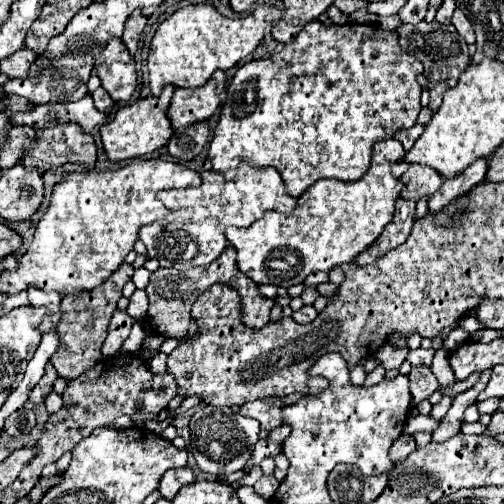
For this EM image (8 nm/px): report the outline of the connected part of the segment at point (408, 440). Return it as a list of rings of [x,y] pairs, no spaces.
[[[402,434],[400,440],[396,440],[396,444],[392,444],[392,448],[390,448],[390,460],[392,460],[394,464],[398,464],[398,462],[402,462],[412,450],[416,450],[414,436]]]

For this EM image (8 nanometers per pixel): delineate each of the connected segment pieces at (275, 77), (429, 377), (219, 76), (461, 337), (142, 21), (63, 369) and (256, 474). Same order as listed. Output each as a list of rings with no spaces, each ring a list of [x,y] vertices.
[[[318,20],[308,22],[296,38],[284,44],[278,52],[262,60],[246,62],[234,74],[208,150],[212,168],[226,180],[232,180],[238,162],[250,162],[256,168],[272,166],[280,172],[286,192],[294,198],[320,178],[344,182],[360,180],[370,166],[372,146],[378,140],[392,138],[396,130],[416,124],[422,108],[422,88],[416,80],[420,72],[422,62],[402,52],[396,32],[388,32],[378,24],[326,26]]]
[[[428,366],[410,370],[410,394],[412,394],[414,404],[430,398],[430,394],[436,390],[438,390],[438,380]]]
[[[216,70],[212,78],[198,88],[176,88],[168,108],[174,128],[184,128],[194,122],[208,120],[220,106],[226,90],[226,72]]]
[[[461,328],[453,329],[444,341],[443,347],[448,350],[448,352],[451,352],[463,344],[468,337],[468,332],[462,330]]]
[[[136,10],[136,12],[126,20],[122,40],[124,40],[124,44],[126,44],[126,48],[128,48],[128,52],[130,52],[132,56],[136,54],[138,38],[140,38],[140,34],[142,34],[144,26],[146,26],[146,16],[142,16],[142,14],[140,14],[140,10]]]
[[[122,262],[120,268],[108,280],[104,280],[100,286],[96,286],[94,290],[74,292],[74,294],[68,294],[68,296],[62,298],[62,304],[60,304],[62,318],[60,318],[60,324],[58,324],[60,348],[50,358],[50,362],[54,364],[60,378],[74,380],[84,370],[88,370],[92,364],[96,364],[102,358],[100,348],[102,348],[102,342],[104,342],[104,336],[106,336],[108,322],[112,318],[112,312],[116,310],[118,298],[122,296],[122,286],[132,278],[132,274],[134,274],[132,264]]]
[[[255,466],[252,470],[243,476],[240,480],[234,482],[232,487],[236,490],[240,486],[253,486],[261,477],[263,476],[263,472],[259,466]]]

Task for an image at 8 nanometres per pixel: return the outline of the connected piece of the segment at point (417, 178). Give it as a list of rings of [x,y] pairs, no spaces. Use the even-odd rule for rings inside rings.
[[[410,164],[406,174],[402,176],[402,182],[404,190],[400,196],[406,200],[418,200],[422,196],[432,196],[440,188],[444,178],[440,178],[440,172],[430,166]]]

